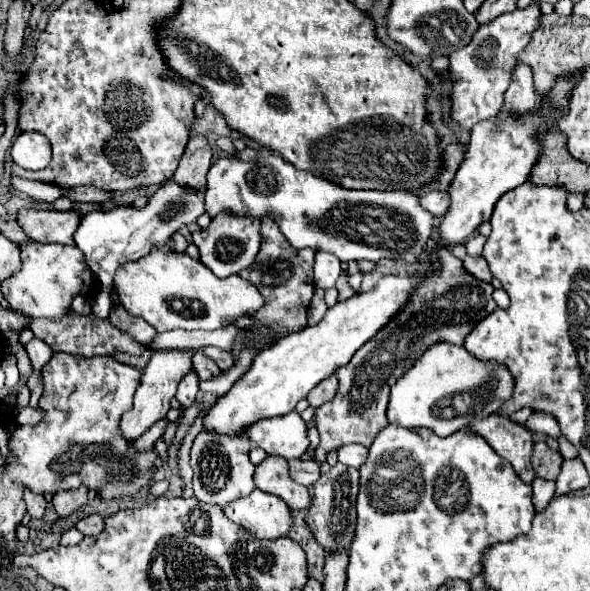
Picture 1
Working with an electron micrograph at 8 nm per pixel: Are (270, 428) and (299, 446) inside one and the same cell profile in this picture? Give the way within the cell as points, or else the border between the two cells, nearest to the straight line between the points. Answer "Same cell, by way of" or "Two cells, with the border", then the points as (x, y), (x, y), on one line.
Same cell, by way of (299, 444)

